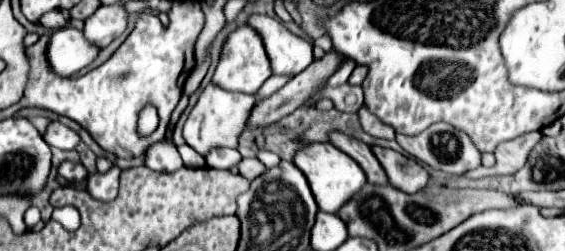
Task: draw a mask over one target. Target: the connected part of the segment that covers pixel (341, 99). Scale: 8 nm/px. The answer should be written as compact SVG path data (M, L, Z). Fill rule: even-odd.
M343 84L337 88L325 88L325 90L321 90L321 94L313 94L309 98L307 106L315 104L319 98L331 98L335 108L341 112L357 112L363 104L363 88L351 86L351 84Z

